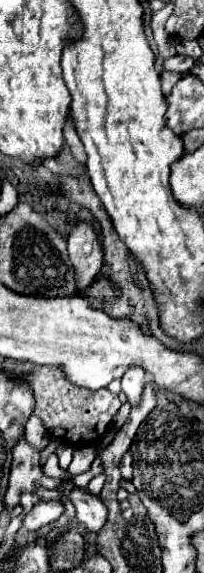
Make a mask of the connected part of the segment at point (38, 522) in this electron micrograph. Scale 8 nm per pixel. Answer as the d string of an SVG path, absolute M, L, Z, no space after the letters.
M50 500L50 502L36 502L34 508L24 516L24 524L28 530L38 530L42 526L48 526L50 522L58 520L64 514L62 500Z

